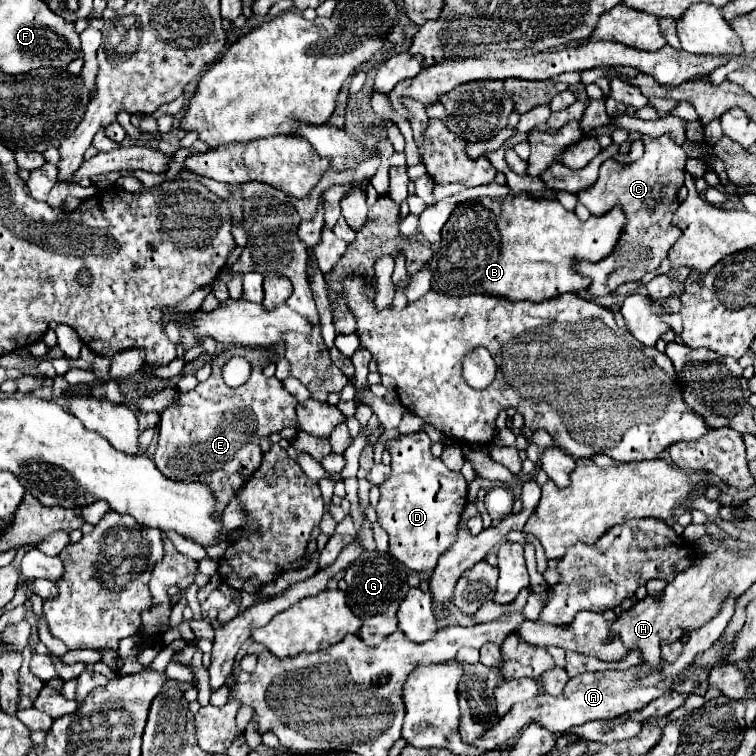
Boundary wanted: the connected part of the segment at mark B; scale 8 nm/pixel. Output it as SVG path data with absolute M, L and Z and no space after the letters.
M516 194L516 196L506 196L504 200L498 200L498 198L482 198L482 202L478 204L472 204L468 206L468 200L466 202L460 202L456 206L456 210L452 212L452 216L448 218L448 224L444 224L444 232L442 232L442 240L440 240L440 248L434 252L432 260L428 262L428 268L432 272L432 290L440 292L440 294L446 294L446 296L468 296L468 294L490 294L490 296L498 296L498 298L504 298L504 300L528 300L528 302L544 302L544 300L552 300L552 298L558 298L560 294L566 294L566 292L578 292L578 290L586 290L588 288L588 280L586 276L580 276L576 270L574 270L574 264L578 260L590 260L590 262L596 262L604 256L608 256L608 252L614 248L622 228L626 224L626 218L624 218L624 212L620 212L620 208L614 208L612 212L604 214L604 216L590 216L586 222L580 222L578 216L574 212L568 212L560 202L554 202L554 200L532 200L528 198L526 194Z

